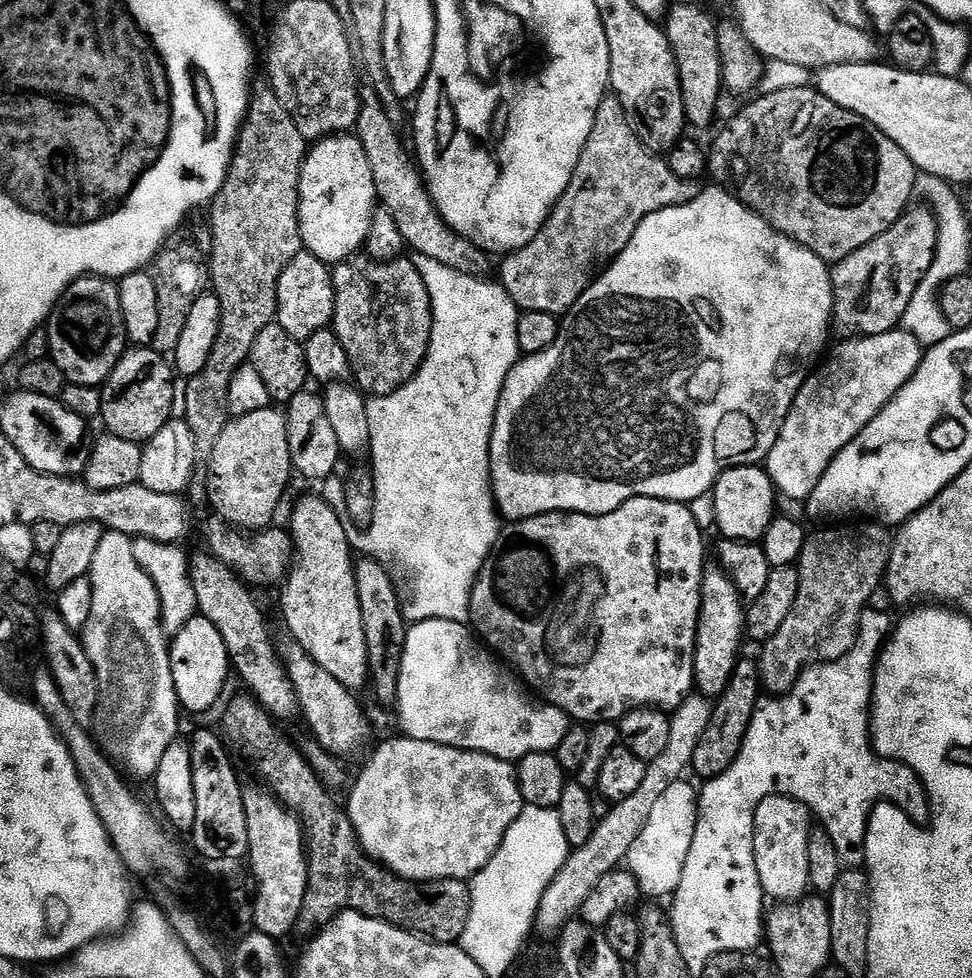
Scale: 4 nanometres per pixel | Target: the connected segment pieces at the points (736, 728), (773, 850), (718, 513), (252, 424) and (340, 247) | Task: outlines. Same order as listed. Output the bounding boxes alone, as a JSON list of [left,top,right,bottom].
[[690,659,762,781],[750,796,811,902],[712,465,778,542],[204,408,289,530],[297,134,377,266]]

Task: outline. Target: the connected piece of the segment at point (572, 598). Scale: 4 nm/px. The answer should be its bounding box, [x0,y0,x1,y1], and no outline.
[469,498,706,722]

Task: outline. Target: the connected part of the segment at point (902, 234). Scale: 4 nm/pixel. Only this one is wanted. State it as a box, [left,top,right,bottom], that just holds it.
[832,212,936,339]

